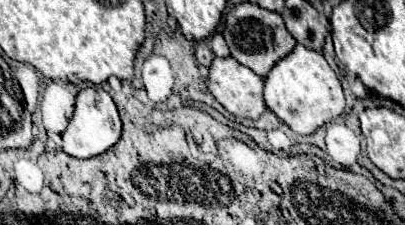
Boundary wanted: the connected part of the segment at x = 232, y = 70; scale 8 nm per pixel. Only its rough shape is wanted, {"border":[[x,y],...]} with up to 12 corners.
{"border":[[215,58],[209,92],[235,118],[265,110],[263,80],[235,58]]}

